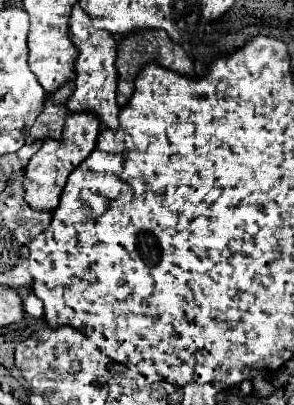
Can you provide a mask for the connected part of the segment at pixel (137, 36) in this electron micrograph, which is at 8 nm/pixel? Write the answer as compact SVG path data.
M148 29L144 33L132 33L122 37L120 47L118 47L118 59L116 59L116 69L118 69L118 91L116 91L116 101L120 107L126 105L126 101L130 101L132 93L134 93L134 79L138 77L138 73L142 71L142 67L150 65L150 63L158 63L164 69L176 71L184 77L196 77L194 75L194 67L190 57L184 53L184 49L180 45L176 45L174 41L170 41L170 37L166 35L166 31L156 31L156 29Z

